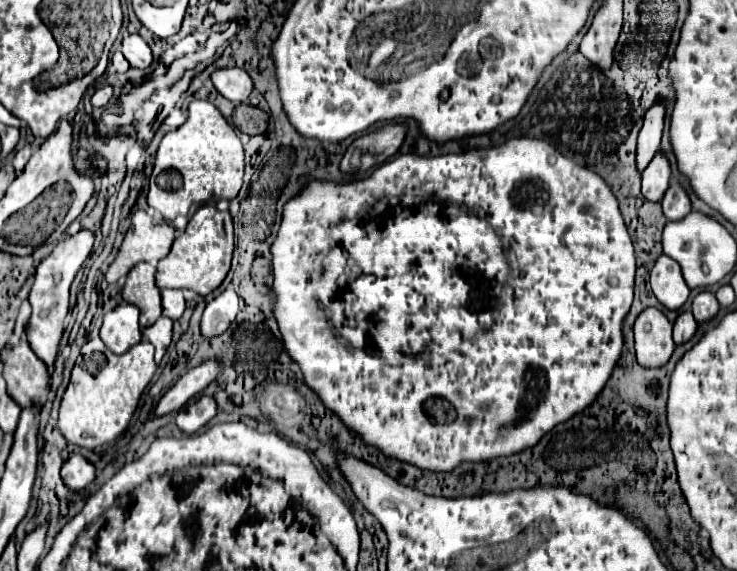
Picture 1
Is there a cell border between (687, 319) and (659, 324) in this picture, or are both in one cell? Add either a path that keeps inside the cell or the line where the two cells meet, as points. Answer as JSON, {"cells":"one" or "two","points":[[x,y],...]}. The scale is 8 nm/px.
{"cells":"two","points":[[674,324],[672,336],[673,341],[676,343],[676,346]]}

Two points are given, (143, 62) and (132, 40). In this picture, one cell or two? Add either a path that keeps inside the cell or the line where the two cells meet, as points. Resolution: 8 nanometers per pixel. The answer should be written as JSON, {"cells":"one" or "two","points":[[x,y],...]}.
{"cells":"one","points":[[139,63]]}

